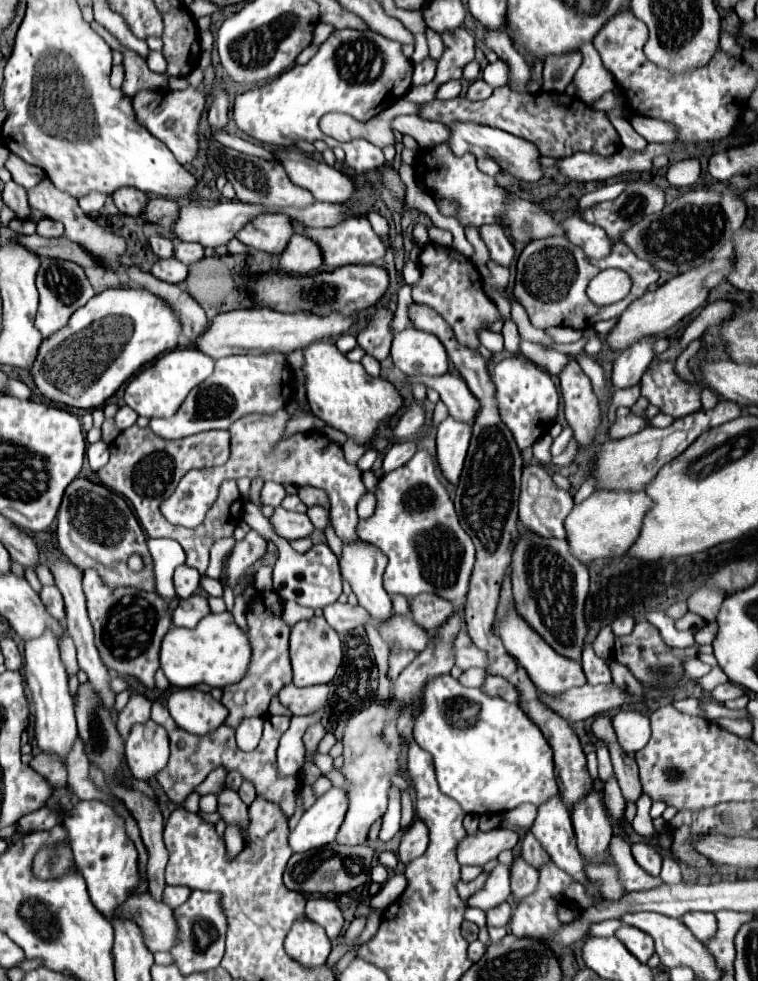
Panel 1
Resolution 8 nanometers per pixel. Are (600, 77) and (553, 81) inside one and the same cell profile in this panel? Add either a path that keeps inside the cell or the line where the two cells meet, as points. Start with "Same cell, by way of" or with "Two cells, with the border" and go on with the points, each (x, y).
Two cells, with the border (572, 83), (572, 80), (574, 79), (574, 76), (576, 75), (578, 68), (580, 68), (582, 62), (584, 61), (582, 53), (579, 50)

